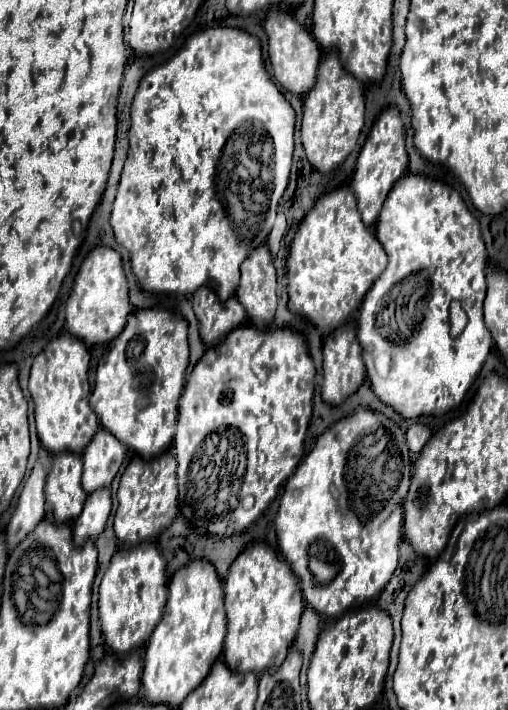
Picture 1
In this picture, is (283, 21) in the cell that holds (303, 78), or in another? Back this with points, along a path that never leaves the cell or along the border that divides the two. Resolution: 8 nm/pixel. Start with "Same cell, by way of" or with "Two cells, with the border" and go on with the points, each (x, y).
Same cell, by way of (288, 51)

